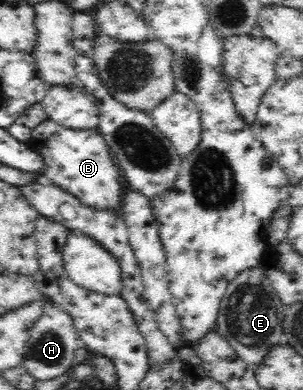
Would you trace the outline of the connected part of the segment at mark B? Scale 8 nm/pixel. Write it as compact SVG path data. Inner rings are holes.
M46 119L31 131L28 147L42 157L42 174L51 180L52 185L68 191L94 210L114 211L118 217L123 216L120 212L127 186L121 169L98 130L71 129Z

